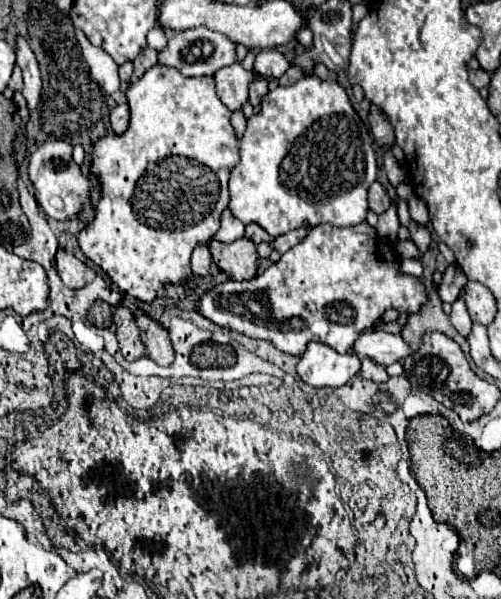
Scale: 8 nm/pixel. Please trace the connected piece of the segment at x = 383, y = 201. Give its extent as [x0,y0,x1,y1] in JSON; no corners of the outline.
[369,182,391,214]

